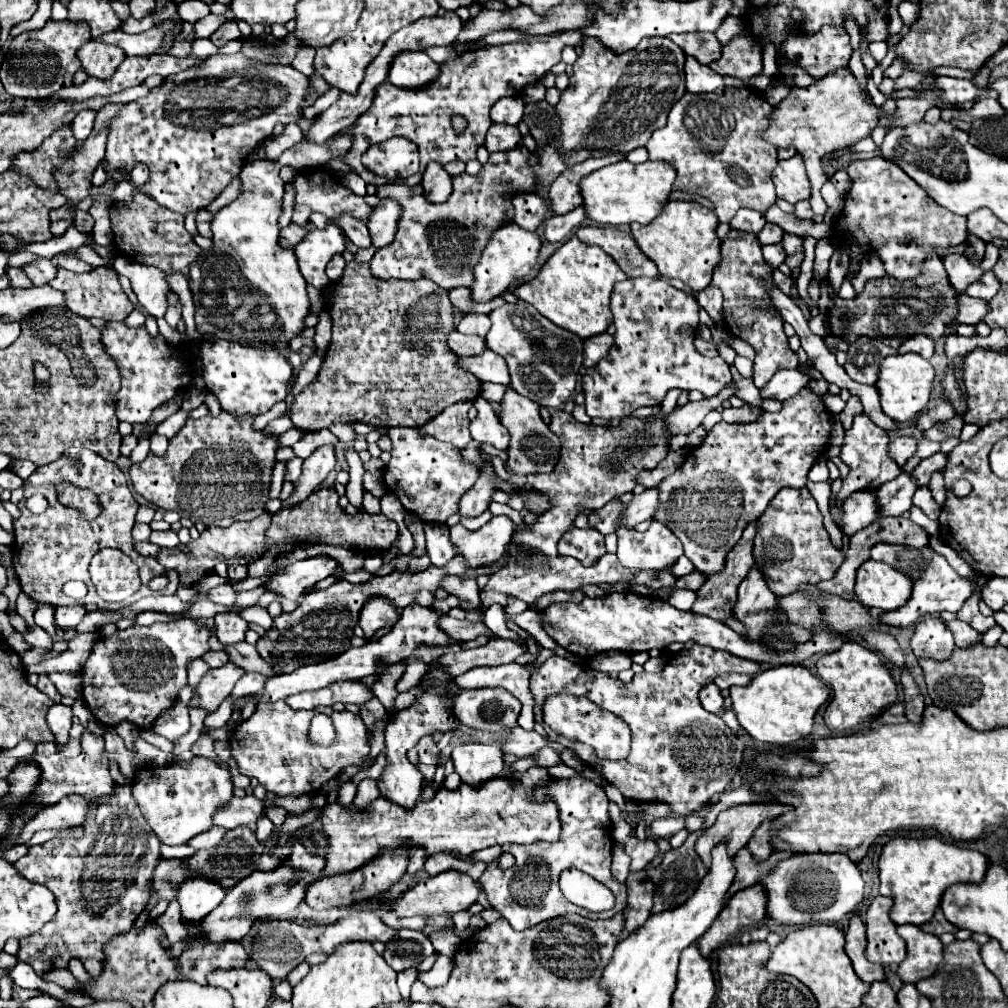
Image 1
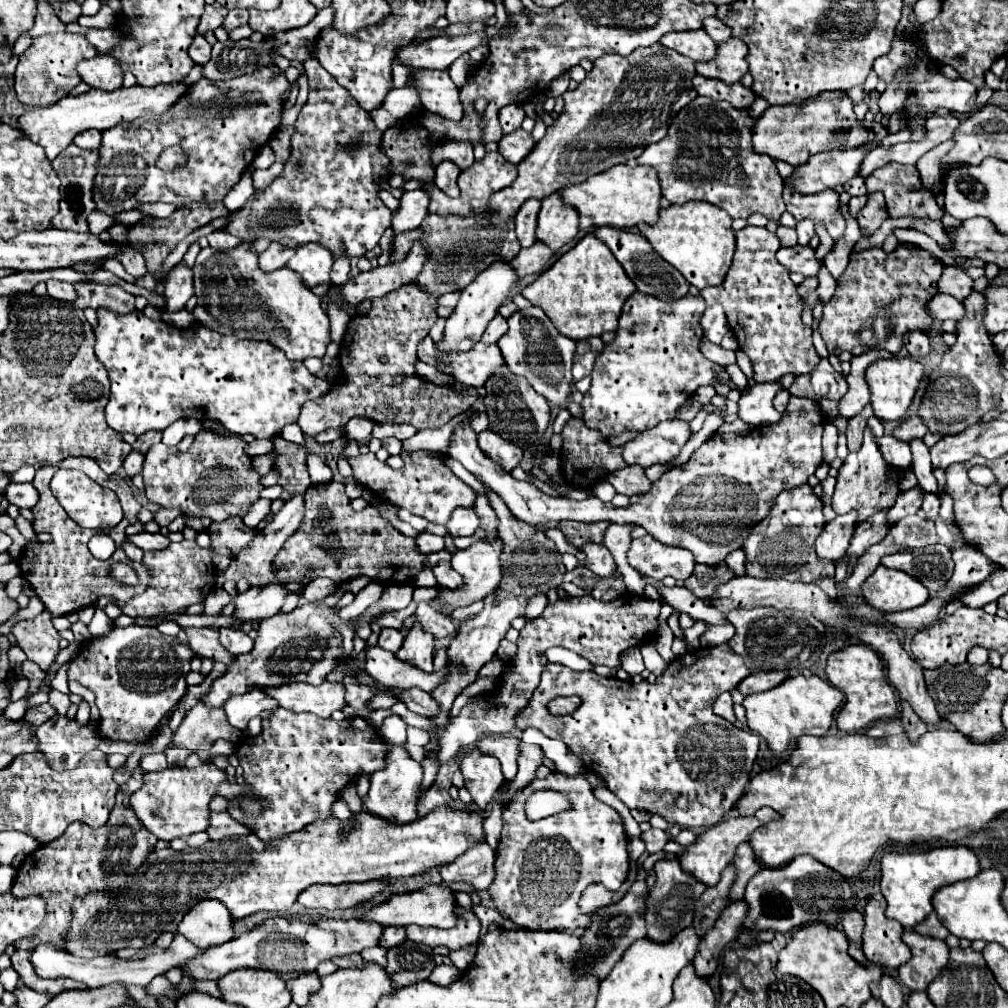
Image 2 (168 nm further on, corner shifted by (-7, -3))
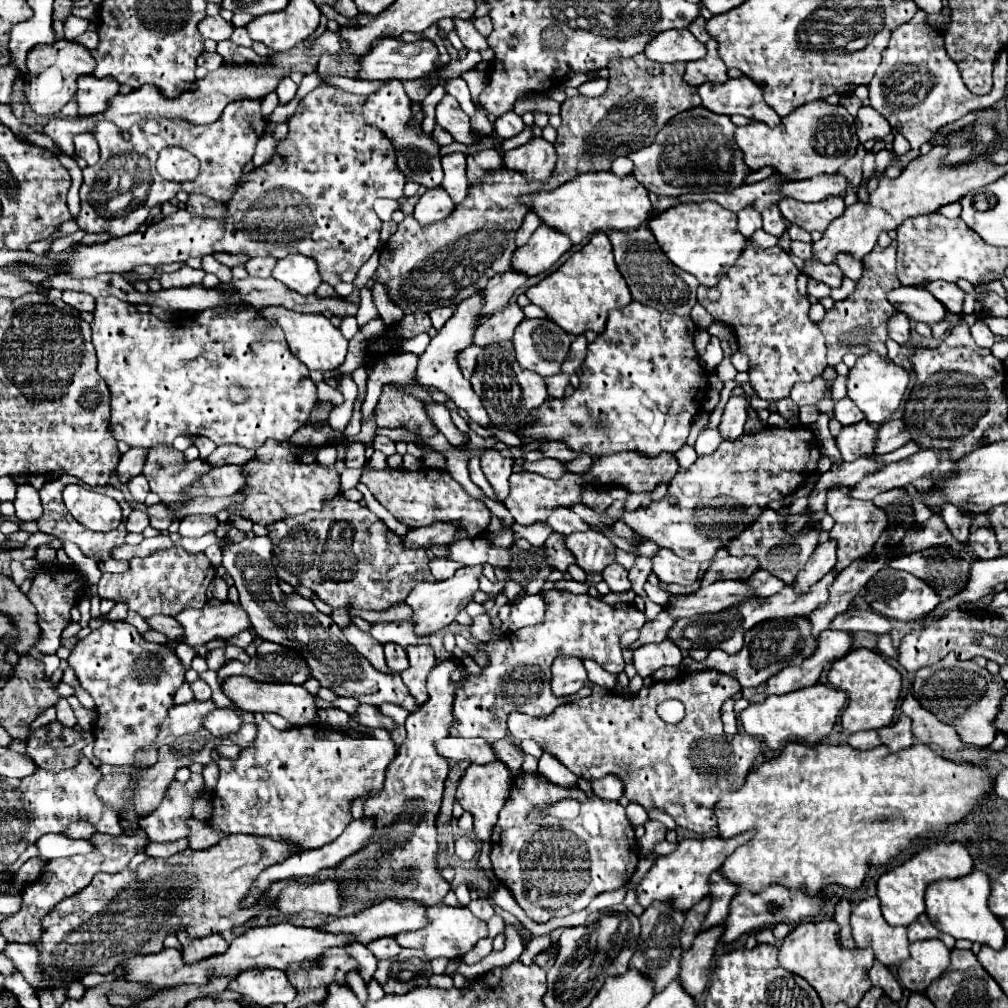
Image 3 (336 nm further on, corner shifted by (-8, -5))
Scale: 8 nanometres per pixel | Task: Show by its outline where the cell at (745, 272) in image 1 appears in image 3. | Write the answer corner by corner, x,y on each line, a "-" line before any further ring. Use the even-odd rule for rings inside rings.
749,245
715,287
709,289
701,285
697,291
699,303
713,315
713,319
735,329
735,335
739,339
739,351
747,353
751,359
749,383
755,395
769,403
777,403
779,399
789,397
795,383
813,381
813,377
821,375
827,367
825,337
817,329
817,325
809,319
809,301
797,293
797,285
795,285
797,275
799,271
791,261
791,257
783,253
777,245
769,249

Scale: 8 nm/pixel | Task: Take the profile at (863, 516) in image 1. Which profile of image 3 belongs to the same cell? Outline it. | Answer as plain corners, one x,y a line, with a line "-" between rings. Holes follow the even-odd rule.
825,541
821,545
817,545
817,549
813,551
813,555
805,563
805,567
797,573
793,587
797,591
807,591
807,587
811,587
819,579
823,579
823,575
827,575
835,565
835,553
837,553
837,545
833,541
831,543

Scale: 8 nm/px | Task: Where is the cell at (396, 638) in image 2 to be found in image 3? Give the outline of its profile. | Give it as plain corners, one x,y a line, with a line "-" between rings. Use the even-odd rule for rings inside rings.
387,643
385,645
385,659
387,659
387,667
395,673
401,673
403,669
409,667
409,661
407,661
407,653
403,647
395,645
395,643

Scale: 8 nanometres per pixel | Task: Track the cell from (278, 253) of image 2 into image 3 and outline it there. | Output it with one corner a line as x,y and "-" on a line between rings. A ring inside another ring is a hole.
255,257
255,259
251,259
245,265
245,269
253,277
269,277
271,275
271,269
275,267
275,263
277,261
273,257

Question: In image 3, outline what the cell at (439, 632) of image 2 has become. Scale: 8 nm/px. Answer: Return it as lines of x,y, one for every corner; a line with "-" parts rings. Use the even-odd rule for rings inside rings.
377,621
371,623
369,633
381,643
397,643
401,647
409,647
417,643
417,637
413,633
413,623
411,621

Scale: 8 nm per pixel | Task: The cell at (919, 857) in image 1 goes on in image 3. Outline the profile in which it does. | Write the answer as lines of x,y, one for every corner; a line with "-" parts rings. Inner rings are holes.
939,843
933,847
923,847
913,859
903,863
901,867
885,873
877,881
877,897
881,899
881,911
889,925
907,927
925,911
925,889
929,883
939,879
955,879
965,877
973,869
973,859
961,843

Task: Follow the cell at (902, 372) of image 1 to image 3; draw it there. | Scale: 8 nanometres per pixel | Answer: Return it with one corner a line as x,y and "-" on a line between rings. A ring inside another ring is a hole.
871,351
871,353
859,357
857,363
849,369
847,397
851,397
851,401
865,413
865,419
869,423
885,423
889,419
889,415
897,411
907,385
909,385
909,373
903,367
899,367

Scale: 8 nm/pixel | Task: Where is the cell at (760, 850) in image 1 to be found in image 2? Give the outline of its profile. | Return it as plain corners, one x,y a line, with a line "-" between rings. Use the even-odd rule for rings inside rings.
748,841
738,845
736,857
734,857
734,865
738,869
738,875
736,875
734,887
730,891
730,897
736,901
736,899
744,897
744,889
746,889
748,881
762,869
762,865
758,865
758,859
754,857
754,849
750,849

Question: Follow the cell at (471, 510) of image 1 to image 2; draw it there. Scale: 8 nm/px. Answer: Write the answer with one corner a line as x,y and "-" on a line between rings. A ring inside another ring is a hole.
472,505
470,509
466,509
466,507
456,509
446,527
452,537
458,537
458,535
474,535
478,525
480,525
480,517
476,515
476,507

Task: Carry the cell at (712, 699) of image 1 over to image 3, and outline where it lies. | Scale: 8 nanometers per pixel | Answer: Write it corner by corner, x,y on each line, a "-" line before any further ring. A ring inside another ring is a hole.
727,699
721,707
721,719
723,719
723,725
725,725
725,733
727,735
735,735
737,733
737,715
733,711
733,699

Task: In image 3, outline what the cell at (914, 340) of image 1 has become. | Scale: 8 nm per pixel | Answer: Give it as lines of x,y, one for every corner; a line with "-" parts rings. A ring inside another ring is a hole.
895,313
893,319
887,323
887,333
893,341
897,341
899,345
907,345
909,341
909,319
903,313

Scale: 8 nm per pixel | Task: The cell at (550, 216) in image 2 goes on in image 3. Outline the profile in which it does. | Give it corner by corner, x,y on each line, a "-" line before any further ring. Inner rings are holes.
541,225
525,247
519,247
511,257
511,269
527,277
545,273
557,265
561,255
569,251
571,241
567,235

